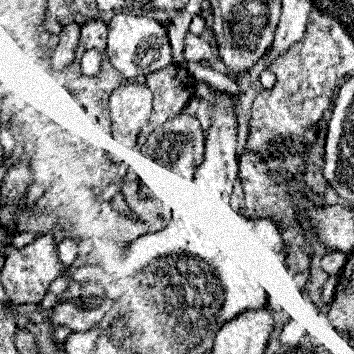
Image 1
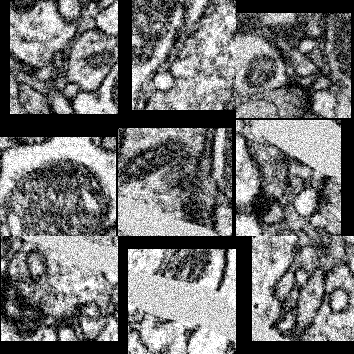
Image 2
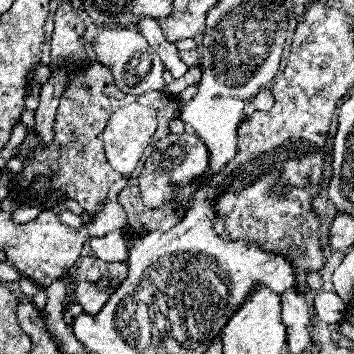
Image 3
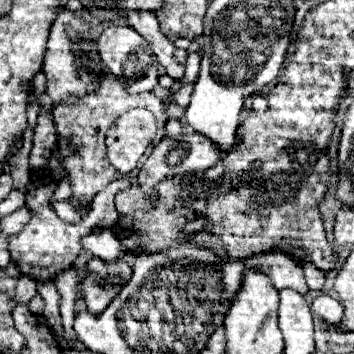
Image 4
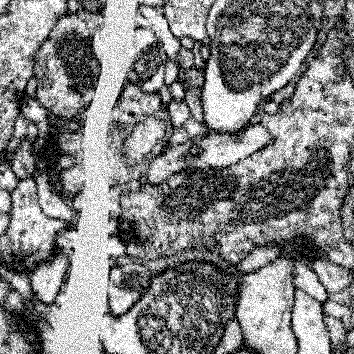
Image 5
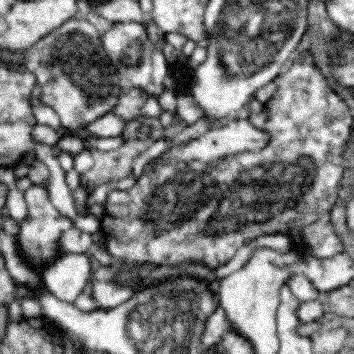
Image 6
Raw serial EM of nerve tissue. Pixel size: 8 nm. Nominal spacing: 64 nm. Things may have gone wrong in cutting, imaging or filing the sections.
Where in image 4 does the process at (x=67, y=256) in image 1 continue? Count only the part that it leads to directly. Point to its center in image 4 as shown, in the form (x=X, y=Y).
(x=64, y=209)

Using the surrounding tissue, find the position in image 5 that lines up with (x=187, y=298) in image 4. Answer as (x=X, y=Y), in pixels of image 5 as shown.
(x=201, y=300)

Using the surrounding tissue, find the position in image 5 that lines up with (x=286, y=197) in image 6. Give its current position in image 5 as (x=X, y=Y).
(x=299, y=199)

